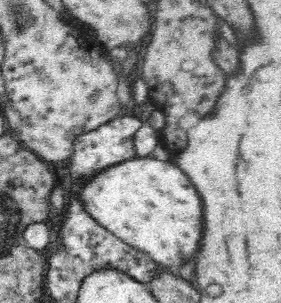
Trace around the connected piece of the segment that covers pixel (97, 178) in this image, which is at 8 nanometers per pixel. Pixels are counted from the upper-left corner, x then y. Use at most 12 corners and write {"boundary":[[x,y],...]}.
{"boundary":[[134,156],[72,180],[84,211],[174,270],[200,199],[171,161]]}

